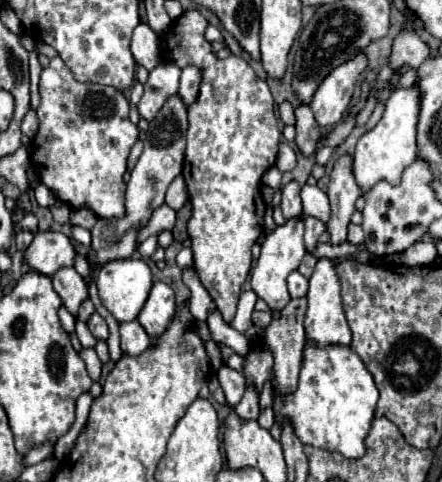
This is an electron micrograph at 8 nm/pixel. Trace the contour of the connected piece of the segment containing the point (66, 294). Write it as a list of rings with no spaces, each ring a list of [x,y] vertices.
[[[61,268],[61,270],[57,270],[51,278],[53,278],[53,288],[55,288],[55,292],[57,292],[57,294],[61,296],[61,300],[63,300],[63,306],[65,306],[73,316],[77,316],[79,306],[89,298],[85,280],[77,274],[75,268]]]

